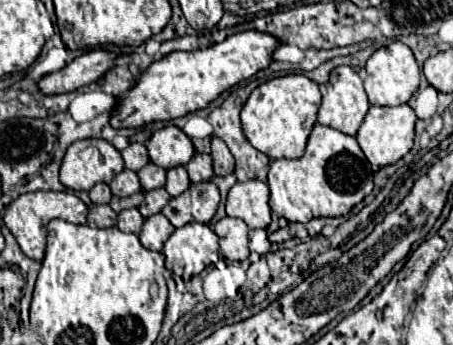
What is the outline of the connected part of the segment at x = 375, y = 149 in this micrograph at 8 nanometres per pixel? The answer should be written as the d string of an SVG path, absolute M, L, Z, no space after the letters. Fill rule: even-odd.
M399 105L399 107L369 107L359 131L357 131L357 141L359 147L363 149L365 157L369 159L373 171L391 165L399 161L409 149L413 147L413 129L415 129L415 111L409 105Z

